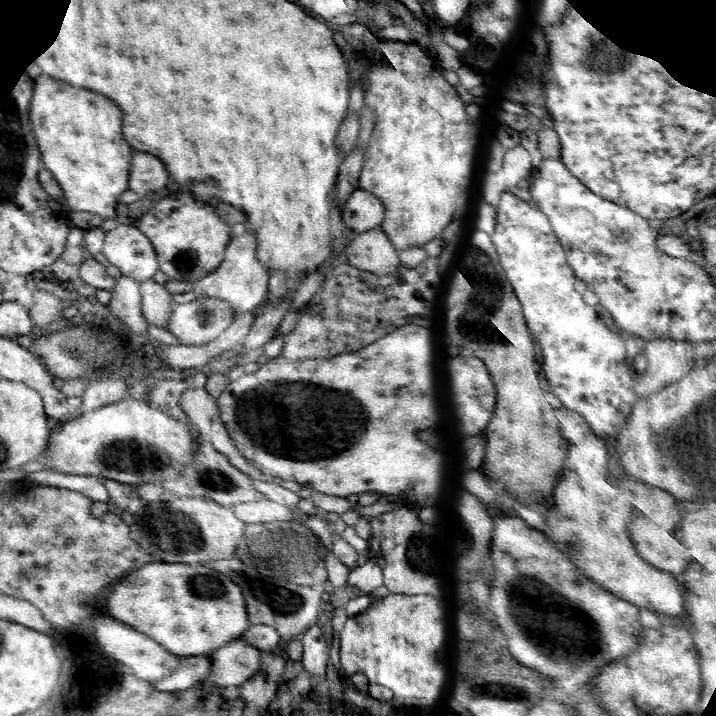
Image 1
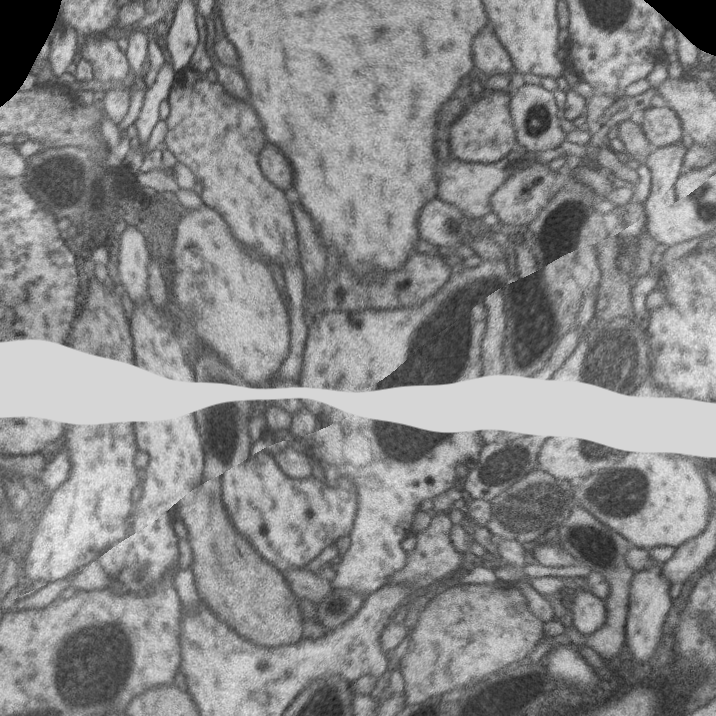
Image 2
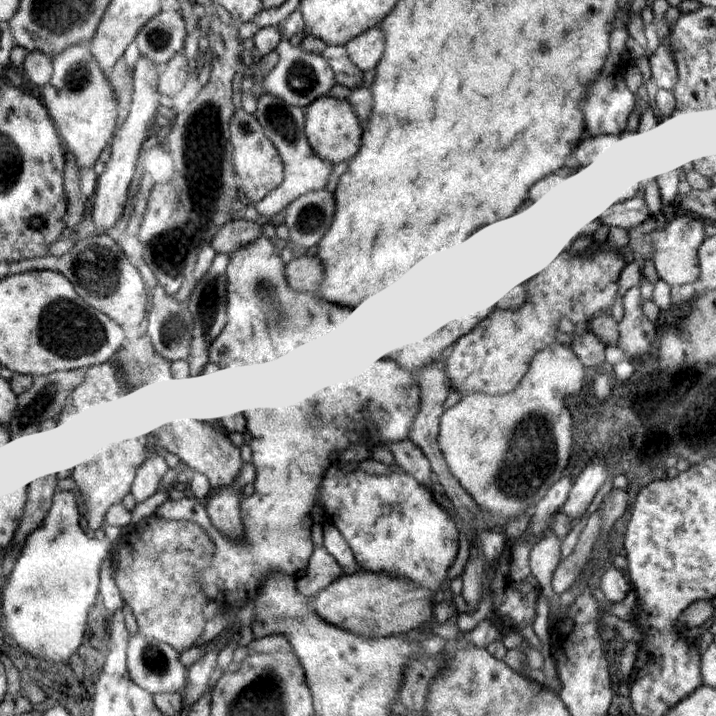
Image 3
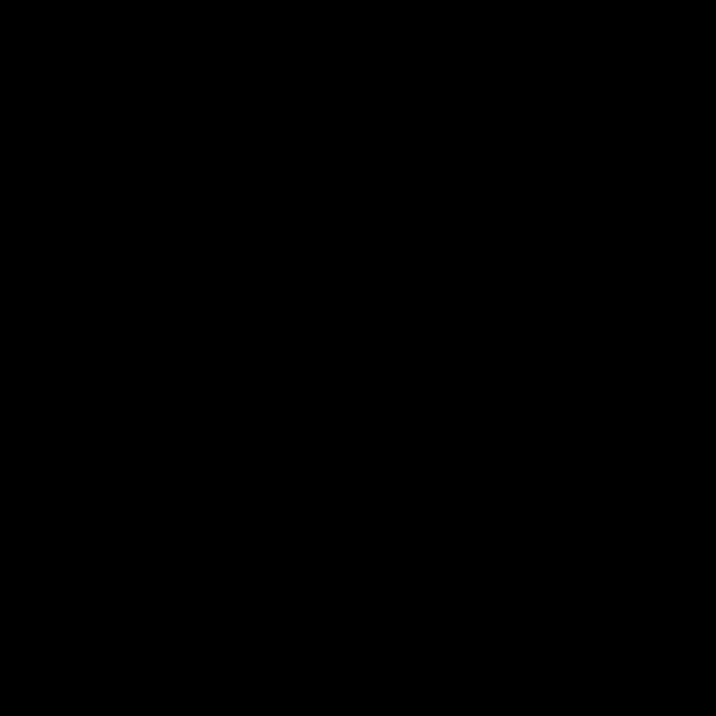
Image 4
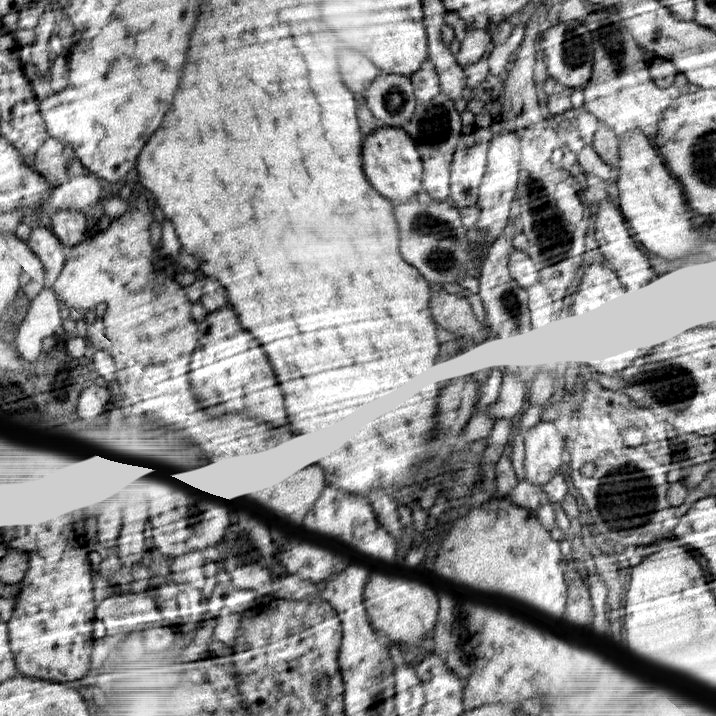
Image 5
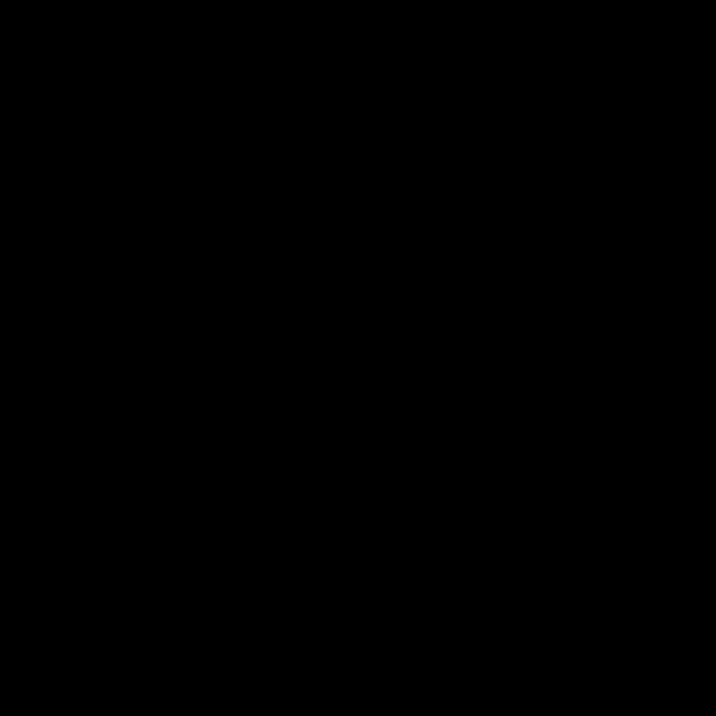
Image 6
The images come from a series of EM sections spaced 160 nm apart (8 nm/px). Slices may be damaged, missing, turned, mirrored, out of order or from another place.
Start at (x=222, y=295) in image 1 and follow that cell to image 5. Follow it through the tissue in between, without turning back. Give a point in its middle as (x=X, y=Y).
(x=436, y=126)

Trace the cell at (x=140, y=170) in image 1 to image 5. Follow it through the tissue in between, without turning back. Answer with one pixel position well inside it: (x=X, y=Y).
(x=355, y=70)

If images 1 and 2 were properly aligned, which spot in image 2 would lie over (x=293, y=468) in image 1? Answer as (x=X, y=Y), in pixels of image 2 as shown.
(x=453, y=451)

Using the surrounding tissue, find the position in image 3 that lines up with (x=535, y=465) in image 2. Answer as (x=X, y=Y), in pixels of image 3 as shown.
(x=151, y=318)

